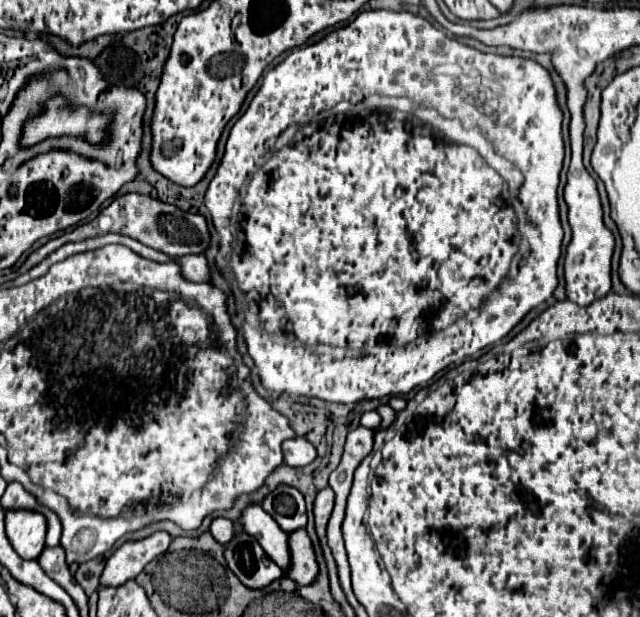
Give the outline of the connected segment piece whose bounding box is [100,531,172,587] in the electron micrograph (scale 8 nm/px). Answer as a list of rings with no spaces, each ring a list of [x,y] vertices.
[[[158,531],[142,541],[128,541],[118,547],[106,561],[104,573],[100,575],[100,587],[118,587],[128,579],[136,579],[152,559],[166,553],[170,539],[168,533]]]

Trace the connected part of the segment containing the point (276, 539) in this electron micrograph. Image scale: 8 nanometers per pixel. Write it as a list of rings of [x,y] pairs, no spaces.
[[[250,505],[242,513],[242,523],[248,535],[252,535],[264,549],[264,553],[280,565],[284,573],[290,569],[290,549],[288,549],[288,535],[280,531],[276,521],[260,507]]]

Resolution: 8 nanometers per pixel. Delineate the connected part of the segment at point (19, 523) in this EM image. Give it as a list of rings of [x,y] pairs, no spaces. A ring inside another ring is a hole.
[[[34,511],[6,513],[6,535],[22,559],[38,559],[44,551],[46,519]]]

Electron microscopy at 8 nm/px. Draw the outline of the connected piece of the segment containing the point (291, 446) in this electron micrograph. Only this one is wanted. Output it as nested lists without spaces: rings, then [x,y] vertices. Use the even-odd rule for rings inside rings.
[[[302,437],[284,441],[282,451],[284,451],[286,465],[290,465],[290,467],[306,467],[306,465],[310,465],[310,463],[316,459],[316,449],[314,449],[314,445],[308,443],[308,441],[302,439]]]

